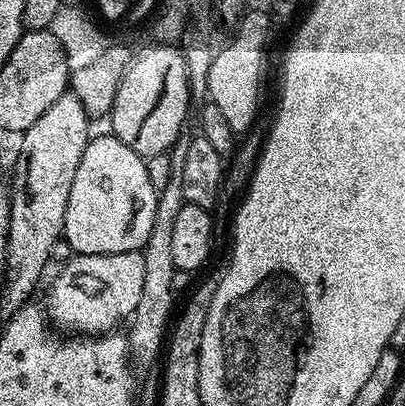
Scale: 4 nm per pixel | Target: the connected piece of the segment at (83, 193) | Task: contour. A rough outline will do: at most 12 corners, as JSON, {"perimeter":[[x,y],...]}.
{"perimeter":[[112,135],[79,159],[63,238],[77,255],[136,253],[158,190]]}

